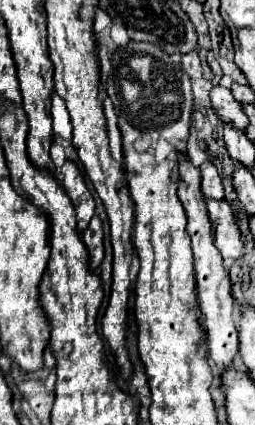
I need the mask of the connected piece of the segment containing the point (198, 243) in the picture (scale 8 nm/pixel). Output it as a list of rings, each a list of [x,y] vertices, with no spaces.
[[[178,155],[180,161],[180,187],[178,197],[184,205],[186,217],[188,217],[188,235],[192,239],[192,251],[194,251],[194,271],[196,271],[196,287],[198,287],[198,305],[204,315],[204,325],[208,329],[208,349],[210,359],[216,363],[216,373],[224,371],[226,365],[232,363],[232,359],[238,353],[238,331],[234,325],[234,301],[230,295],[230,277],[222,267],[222,255],[216,249],[212,241],[212,223],[208,219],[204,195],[200,191],[200,169],[190,161],[188,155]]]

